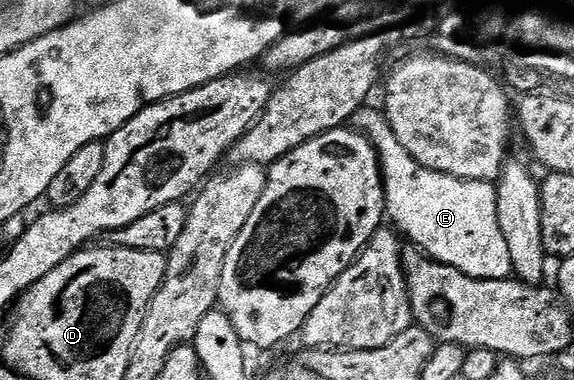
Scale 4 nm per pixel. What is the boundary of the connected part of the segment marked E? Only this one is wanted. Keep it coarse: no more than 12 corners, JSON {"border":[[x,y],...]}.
{"border":[[383,110],[380,157],[391,226],[475,279],[513,274],[496,188],[420,167]]}

